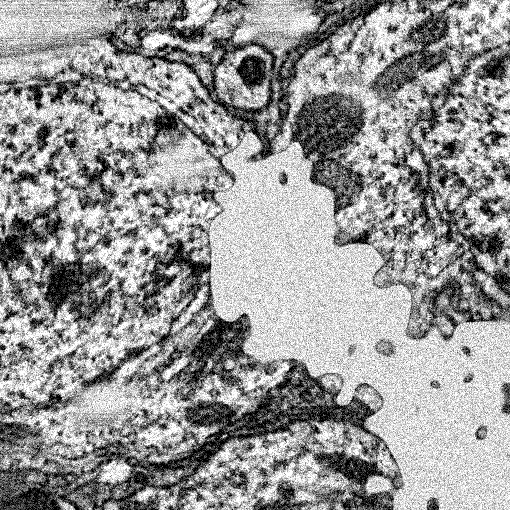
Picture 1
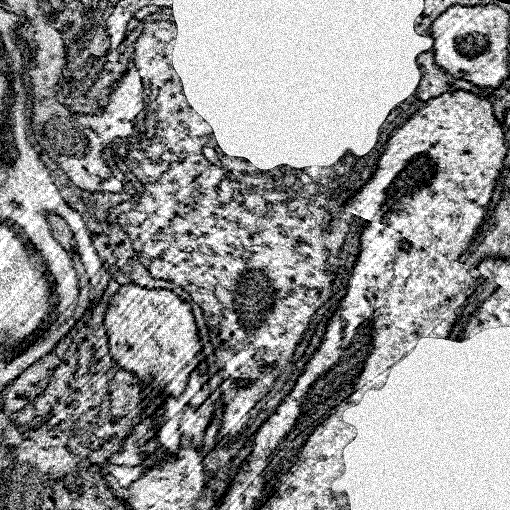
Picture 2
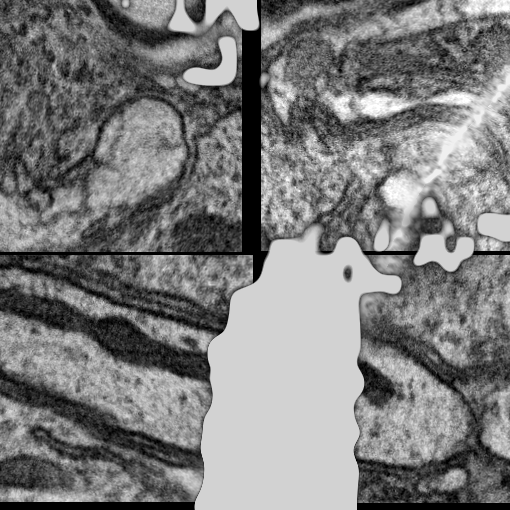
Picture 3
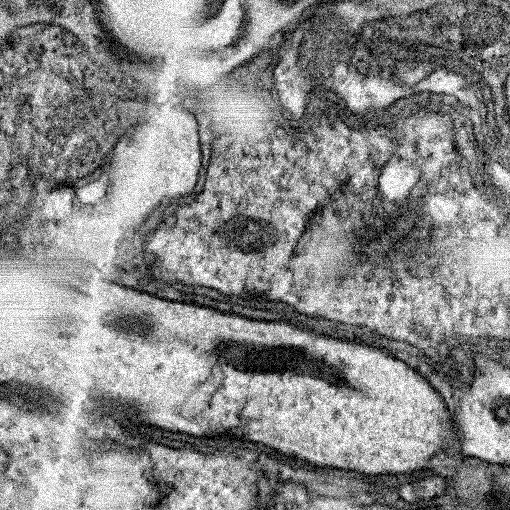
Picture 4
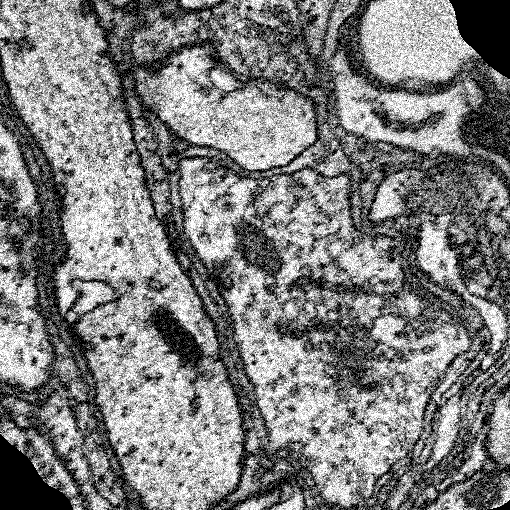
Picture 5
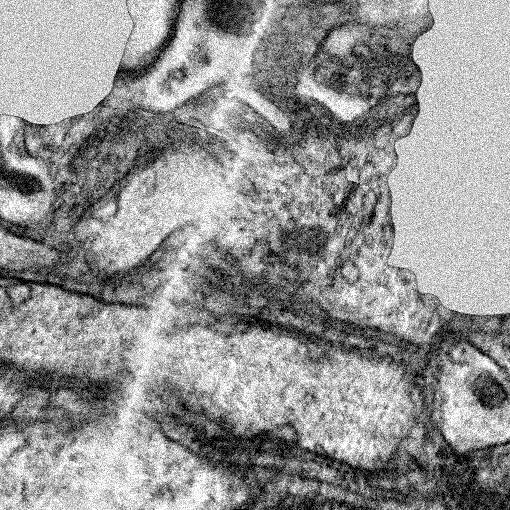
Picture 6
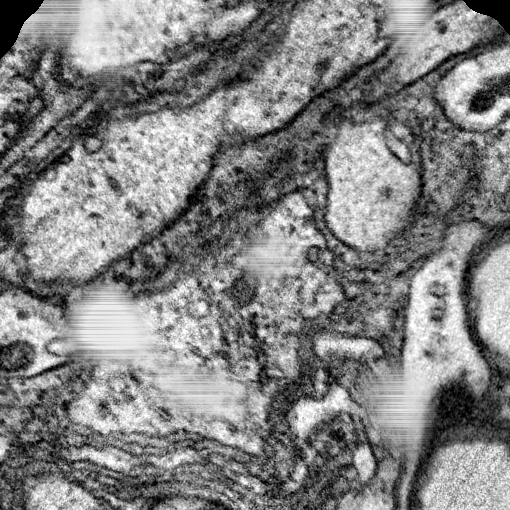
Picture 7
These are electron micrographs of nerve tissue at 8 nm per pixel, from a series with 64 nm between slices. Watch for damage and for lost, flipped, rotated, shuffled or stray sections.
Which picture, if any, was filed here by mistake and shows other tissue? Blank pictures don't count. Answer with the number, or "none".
1

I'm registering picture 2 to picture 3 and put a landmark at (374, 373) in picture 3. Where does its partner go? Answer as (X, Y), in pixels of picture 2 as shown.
(397, 178)

